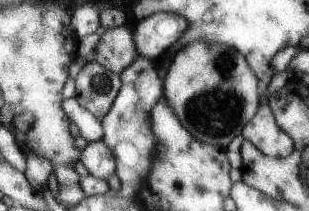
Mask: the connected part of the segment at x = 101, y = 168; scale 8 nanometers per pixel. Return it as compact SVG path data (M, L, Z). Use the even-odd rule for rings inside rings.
M104 139L94 143L88 143L83 150L81 161L85 164L92 175L102 179L110 179L118 172L118 161L116 153Z

